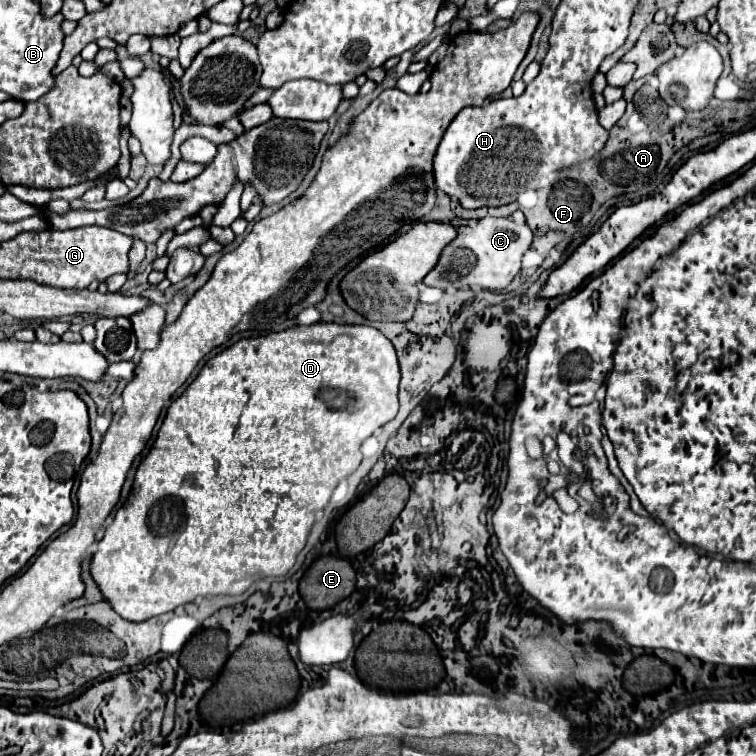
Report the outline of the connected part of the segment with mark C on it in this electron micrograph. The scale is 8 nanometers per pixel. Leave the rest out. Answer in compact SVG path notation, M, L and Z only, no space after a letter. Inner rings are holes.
M485 217L477 225L465 225L457 231L459 235L451 245L447 245L435 271L431 271L427 279L423 279L423 283L441 289L449 289L455 283L481 285L485 289L505 289L519 273L521 259L529 251L535 237L535 231L527 223L517 225L511 219L495 217Z

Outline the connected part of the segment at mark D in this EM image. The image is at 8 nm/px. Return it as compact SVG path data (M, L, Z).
M297 325L263 337L243 337L235 345L219 351L213 359L205 363L205 367L187 387L187 391L167 409L167 417L159 429L155 447L137 469L135 485L127 503L115 513L115 521L105 529L105 535L99 541L99 549L93 555L91 575L97 581L105 599L111 603L111 607L129 621L145 621L155 615L173 611L175 607L189 603L199 595L241 595L257 579L285 575L307 543L307 535L315 523L315 513L329 503L329 497L337 483L349 477L359 467L359 449L363 441L371 437L375 429L383 427L397 415L399 381L401 371L393 343L387 341L381 331L369 325Z

